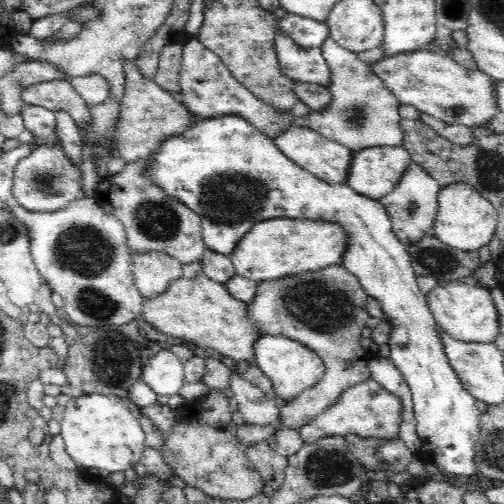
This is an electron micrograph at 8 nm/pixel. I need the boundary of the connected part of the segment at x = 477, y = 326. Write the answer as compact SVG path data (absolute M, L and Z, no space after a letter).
M444 282L437 284L427 294L427 303L436 319L437 326L443 326L454 338L468 342L493 343L500 334L500 313L490 288L479 288L472 284Z

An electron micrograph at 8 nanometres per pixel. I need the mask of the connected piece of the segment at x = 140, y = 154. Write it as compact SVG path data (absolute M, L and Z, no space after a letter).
M122 60L122 69L124 96L121 100L121 118L115 130L113 156L121 156L128 163L139 158L149 158L162 145L171 143L172 138L202 120L177 95L164 90L153 80L144 78L134 60Z

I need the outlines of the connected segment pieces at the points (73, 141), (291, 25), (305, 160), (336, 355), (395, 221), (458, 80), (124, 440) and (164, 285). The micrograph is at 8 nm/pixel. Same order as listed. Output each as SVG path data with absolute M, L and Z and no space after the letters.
M54 110L56 117L56 136L59 143L66 153L66 157L74 163L77 168L80 168L83 163L82 155L82 140L79 136L80 128L76 121L65 110Z
M287 13L279 18L278 30L282 29L296 44L304 48L321 47L330 38L327 22L314 18L304 18L298 14Z
M290 126L282 134L276 135L275 143L279 149L288 157L291 158L298 166L308 170L308 173L314 174L321 181L334 184L348 185L348 177L352 174L352 161L354 151L347 146L324 138L315 130L306 127Z
M342 264L327 266L311 273L277 278L272 281L259 281L255 299L248 305L251 321L259 326L264 335L284 335L295 339L314 350L325 362L324 378L314 388L302 392L294 399L287 400L286 406L279 409L280 426L299 429L312 422L318 414L324 413L330 406L334 406L340 400L340 396L344 394L344 390L371 378L369 361L372 354L360 346L362 330L366 328L366 320L369 317L369 313L365 310L368 296L369 294L360 284L359 278L351 271L346 270Z
M412 163L391 192L386 194L386 196L382 196L382 198L378 198L378 201L382 203L390 217L394 234L407 247L420 242L424 235L430 233L437 217L439 207L438 195L440 191L441 186L438 184L438 181L422 169L419 164Z
M422 48L411 53L386 56L369 66L401 104L415 106L420 112L448 124L481 126L500 114L498 79L460 66L452 57Z
M81 394L72 398L64 410L61 435L75 464L122 472L133 468L145 451L145 435L139 420L134 418L122 398L104 394Z
M166 253L131 254L133 281L144 300L162 297L172 281L183 276L183 264Z

